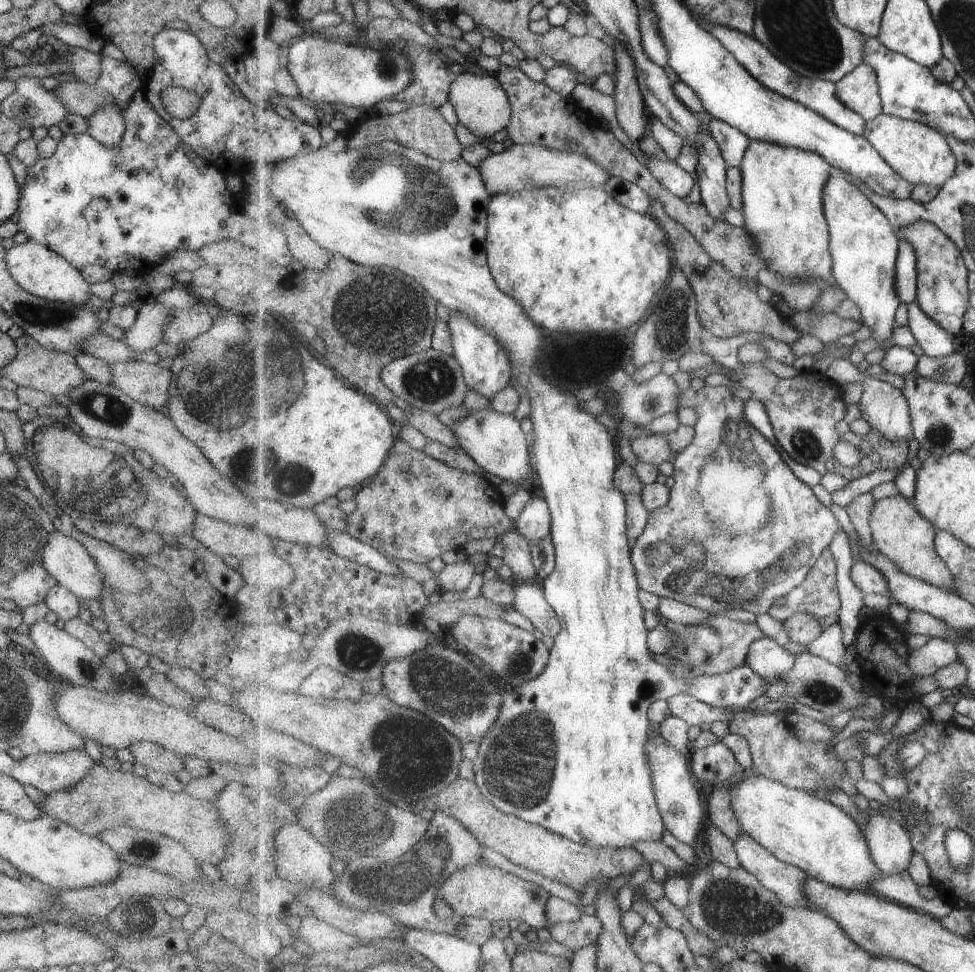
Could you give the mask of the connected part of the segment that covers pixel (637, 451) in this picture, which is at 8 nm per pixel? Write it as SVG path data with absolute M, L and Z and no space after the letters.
M657 434L635 439L631 448L637 462L658 467L665 461L671 460L672 448L666 436Z

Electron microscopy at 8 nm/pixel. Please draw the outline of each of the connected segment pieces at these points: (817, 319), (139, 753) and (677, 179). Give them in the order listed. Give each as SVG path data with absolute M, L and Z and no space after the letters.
M811 310L797 311L789 320L801 334L815 336L825 345L837 340L839 336L853 334L861 326L857 321L841 318L836 312L820 315Z
M147 741L134 742L128 746L131 756L147 771L154 770L175 774L183 768L182 758L162 746Z
M648 157L647 168L655 178L679 198L685 198L695 188L695 178L673 161Z

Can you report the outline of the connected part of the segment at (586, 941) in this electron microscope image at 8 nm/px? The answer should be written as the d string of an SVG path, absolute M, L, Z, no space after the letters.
M595 914L583 915L577 922L559 923L549 929L553 940L576 951L598 940L603 921Z

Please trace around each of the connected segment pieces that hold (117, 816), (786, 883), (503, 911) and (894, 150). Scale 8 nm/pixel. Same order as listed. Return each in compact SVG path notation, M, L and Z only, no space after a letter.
M94 764L87 774L83 775L73 786L65 790L51 791L47 793L41 802L36 804L41 815L56 818L69 826L72 826L80 833L95 837L102 830L115 827L131 827L143 829L152 833L159 833L183 845L183 848L196 860L217 864L223 857L223 847L226 841L224 826L219 826L219 818L215 818L215 806L205 802L203 799L196 799L186 792L170 793L163 787L158 787L143 777L131 773L109 770L106 766Z
M745 832L737 838L734 845L742 866L754 874L763 886L778 894L784 905L811 906L802 889L809 876L802 868L779 860L756 838Z
M483 859L479 863L456 870L438 890L438 898L448 902L461 917L477 917L491 922L517 919L535 929L548 926L546 904L549 897L545 888L489 866Z
M881 113L867 121L864 134L903 178L913 184L932 184L941 188L956 173L958 158L943 133L932 126Z

